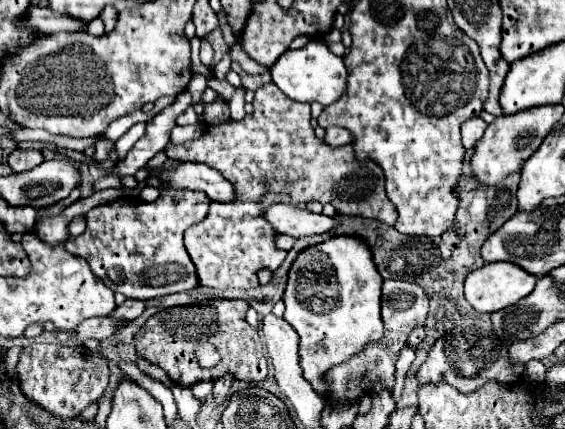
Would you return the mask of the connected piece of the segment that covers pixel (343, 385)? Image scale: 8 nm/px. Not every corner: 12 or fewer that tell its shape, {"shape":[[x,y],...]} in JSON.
{"shape":[[384,280],[386,334],[324,374],[326,398],[392,390],[398,352],[428,314],[418,284]]}

